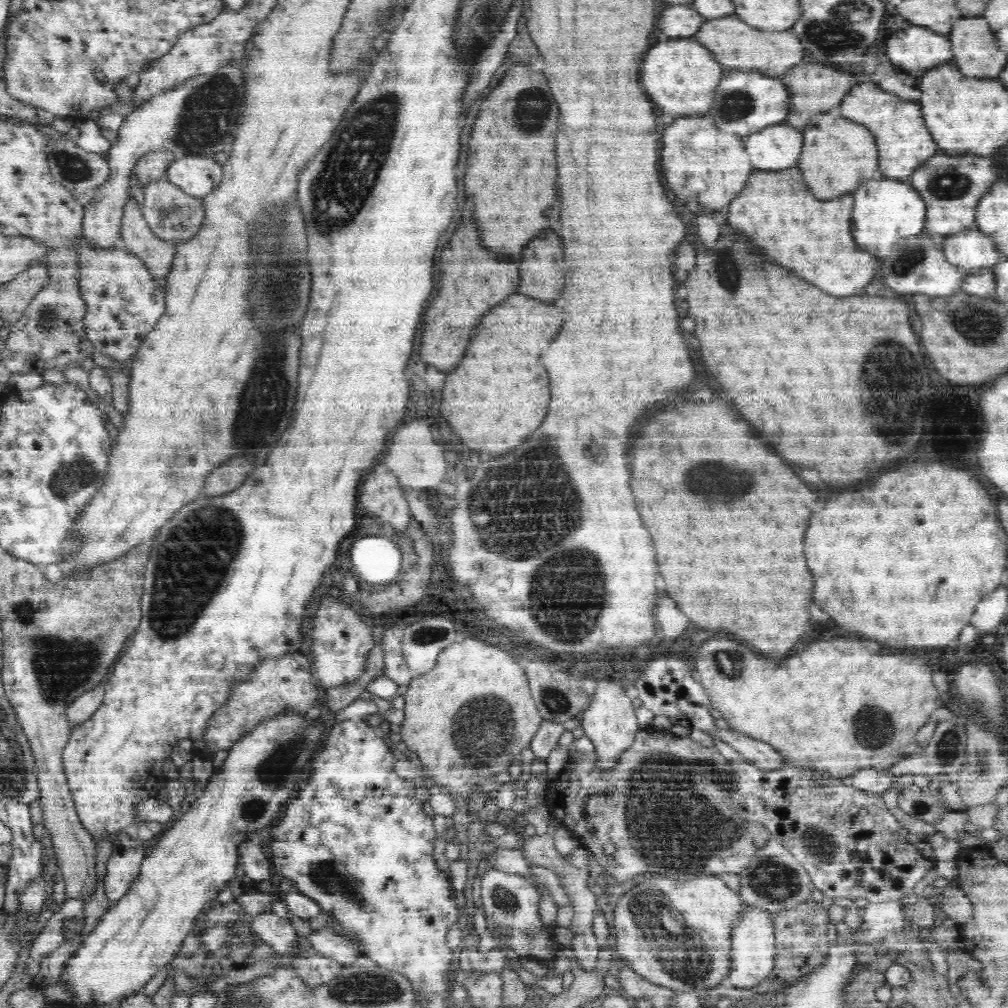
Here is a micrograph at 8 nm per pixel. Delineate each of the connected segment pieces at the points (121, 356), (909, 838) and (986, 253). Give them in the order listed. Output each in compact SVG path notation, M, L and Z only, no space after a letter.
M86 238L79 242L79 289L87 305L85 329L93 347L129 366L144 337L165 313L165 291L135 254L121 246L98 250Z
M718 737L713 738L713 747L723 755L724 758L730 762L735 775L738 778L736 798L734 802L740 798L744 802L744 806L740 810L744 810L742 814L739 815L740 818L744 819L744 822L758 822L764 825L764 828L768 831L770 839L776 839L784 848L788 849L788 852L792 853L792 856L798 861L800 866L803 866L805 872L808 873L812 884L815 888L818 888L820 892L823 892L823 896L828 896L828 898L849 898L850 900L856 900L857 898L864 898L868 902L890 902L890 900L900 900L900 898L906 896L913 892L914 886L928 874L931 866L936 864L933 848L931 843L927 840L928 834L924 836L912 836L906 828L900 828L900 824L896 822L896 818L886 810L884 802L880 796L866 796L867 792L863 790L858 790L850 784L844 784L838 780L825 780L825 783L818 783L818 774L810 769L792 767L792 765L780 766L774 768L774 770L764 770L763 767L756 768L752 764L748 764L746 760L740 753L734 749L734 747L722 742Z
M978 228L947 235L943 242L943 251L947 261L960 267L966 274L992 268L1005 258L996 248L992 237Z

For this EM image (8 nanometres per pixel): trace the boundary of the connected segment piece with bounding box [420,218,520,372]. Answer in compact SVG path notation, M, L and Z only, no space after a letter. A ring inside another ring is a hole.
M474 218L460 224L452 234L452 240L440 252L438 294L436 298L432 297L424 313L420 358L442 372L450 372L462 360L476 322L492 306L514 294L518 282L518 264L508 258L496 258L496 254L480 246L480 234Z

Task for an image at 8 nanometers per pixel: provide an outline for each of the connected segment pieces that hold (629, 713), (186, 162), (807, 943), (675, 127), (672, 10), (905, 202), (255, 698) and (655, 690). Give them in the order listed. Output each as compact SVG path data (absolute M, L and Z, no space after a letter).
M599 680L588 708L582 712L580 719L585 735L596 747L594 753L596 753L598 772L607 772L611 769L619 756L635 741L636 733L640 730L635 708L621 682Z
M202 152L175 159L167 168L166 180L194 198L203 198L220 185L223 176L223 166Z
M812 898L800 903L791 909L779 910L774 918L774 948L776 960L774 968L766 980L762 981L754 992L768 992L790 986L800 976L806 976L814 972L824 962L824 956L828 949L838 942L836 924L828 918L828 908L819 907Z
M708 114L700 118L678 118L662 134L660 168L664 180L680 200L696 200L702 206L720 210L744 190L752 174L744 140L736 134L724 134Z
M686 4L686 6L664 8L658 20L658 26L662 34L666 34L668 38L688 38L688 36L694 36L704 22L706 18Z
M868 180L854 192L852 236L862 250L882 258L890 254L903 238L922 233L925 215L924 199L912 190L910 184L898 180Z
M300 651L286 653L274 658L261 660L252 668L246 680L234 684L228 702L210 716L206 723L201 742L193 742L191 754L204 760L213 760L218 750L228 750L234 746L236 738L242 738L262 719L272 718L284 710L298 710L299 714L308 714L316 706L318 690L312 679L312 662Z
M658 656L654 658L635 682L638 690L638 698L643 705L656 716L666 716L675 720L678 726L684 726L691 730L700 730L706 734L712 734L716 730L716 721L710 714L711 700L706 696L701 682L694 672L690 671L688 664L676 656Z

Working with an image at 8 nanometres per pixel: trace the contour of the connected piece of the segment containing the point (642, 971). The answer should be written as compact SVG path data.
M664 875L662 878L646 880L642 884L629 884L630 888L628 891L622 894L616 901L616 906L614 906L614 924L612 924L612 932L615 934L614 949L617 953L620 952L620 956L631 962L633 970L650 982L678 992L703 991L713 986L720 986L720 983L722 985L728 984L728 973L731 968L731 930L734 929L735 922L742 917L747 908L747 904L742 904L743 899L740 896L740 889L732 890L732 886L728 886L728 882L722 881L720 875L698 875L688 876L688 878L692 878L692 880L676 882L674 878Z

